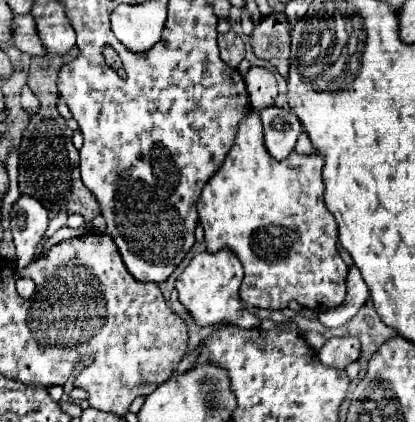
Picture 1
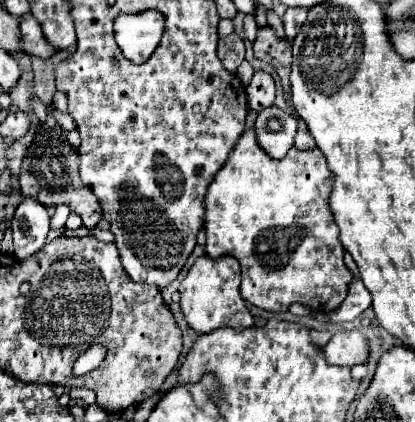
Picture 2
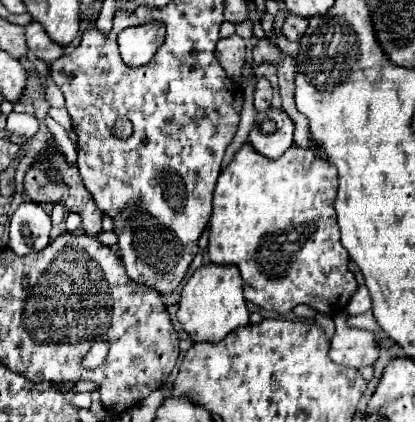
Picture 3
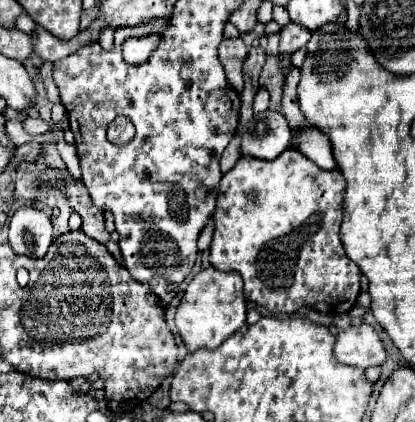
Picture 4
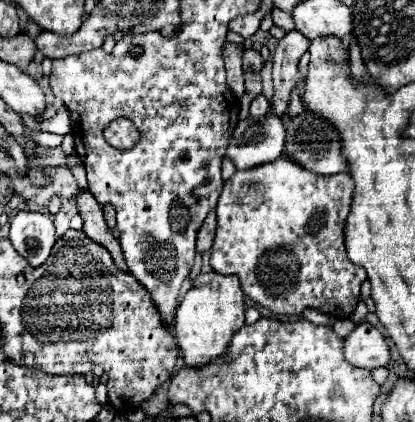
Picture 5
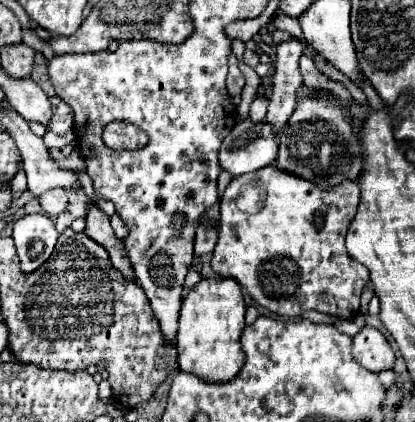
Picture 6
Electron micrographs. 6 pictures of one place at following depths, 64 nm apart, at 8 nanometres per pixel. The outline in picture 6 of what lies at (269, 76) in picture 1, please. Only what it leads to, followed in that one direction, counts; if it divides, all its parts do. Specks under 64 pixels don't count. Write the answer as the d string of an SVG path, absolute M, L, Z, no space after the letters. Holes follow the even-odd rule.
M258 96L252 106L250 106L250 118L252 120L264 120L266 116L266 108L268 108L268 100L264 96Z

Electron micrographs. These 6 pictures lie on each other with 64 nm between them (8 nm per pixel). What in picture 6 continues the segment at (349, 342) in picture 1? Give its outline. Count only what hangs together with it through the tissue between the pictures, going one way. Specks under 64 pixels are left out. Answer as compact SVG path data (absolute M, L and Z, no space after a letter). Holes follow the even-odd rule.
M364 326L356 336L352 336L352 356L370 372L388 370L394 366L394 352L388 340L372 326Z

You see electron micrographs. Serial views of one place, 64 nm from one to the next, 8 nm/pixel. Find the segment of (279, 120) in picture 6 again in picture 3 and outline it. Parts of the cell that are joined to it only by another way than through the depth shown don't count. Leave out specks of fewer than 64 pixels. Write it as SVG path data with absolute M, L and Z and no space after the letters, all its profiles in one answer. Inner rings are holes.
M288 12L286 20L284 20L284 24L282 24L282 34L284 34L288 40L298 40L300 36L304 36L306 24L308 24L308 20L304 20L304 16L298 16L298 14Z

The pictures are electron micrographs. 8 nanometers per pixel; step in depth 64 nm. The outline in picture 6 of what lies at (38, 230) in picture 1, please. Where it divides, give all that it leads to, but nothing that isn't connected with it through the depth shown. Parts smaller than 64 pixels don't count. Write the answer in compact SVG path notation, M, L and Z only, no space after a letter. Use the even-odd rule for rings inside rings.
M26 214L16 220L12 230L14 246L23 272L33 272L52 254L58 232L54 222L42 214Z

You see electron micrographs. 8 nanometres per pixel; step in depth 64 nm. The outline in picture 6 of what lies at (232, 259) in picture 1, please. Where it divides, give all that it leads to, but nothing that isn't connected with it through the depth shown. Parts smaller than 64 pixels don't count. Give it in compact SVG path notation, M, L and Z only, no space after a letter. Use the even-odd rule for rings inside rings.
M202 278L182 300L178 318L178 366L204 380L230 380L240 372L244 354L240 352L240 332L244 328L244 298L240 284L232 278Z

